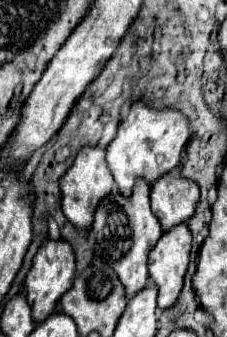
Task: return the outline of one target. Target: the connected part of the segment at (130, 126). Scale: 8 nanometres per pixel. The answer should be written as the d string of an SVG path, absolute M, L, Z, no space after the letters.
M138 99L130 105L126 117L120 121L116 137L106 147L106 161L108 167L118 183L118 189L128 195L134 187L136 177L144 177L148 183L154 183L160 175L170 173L180 163L180 155L184 145L188 143L190 127L188 119L182 111L174 107L166 109L154 109L144 99Z

